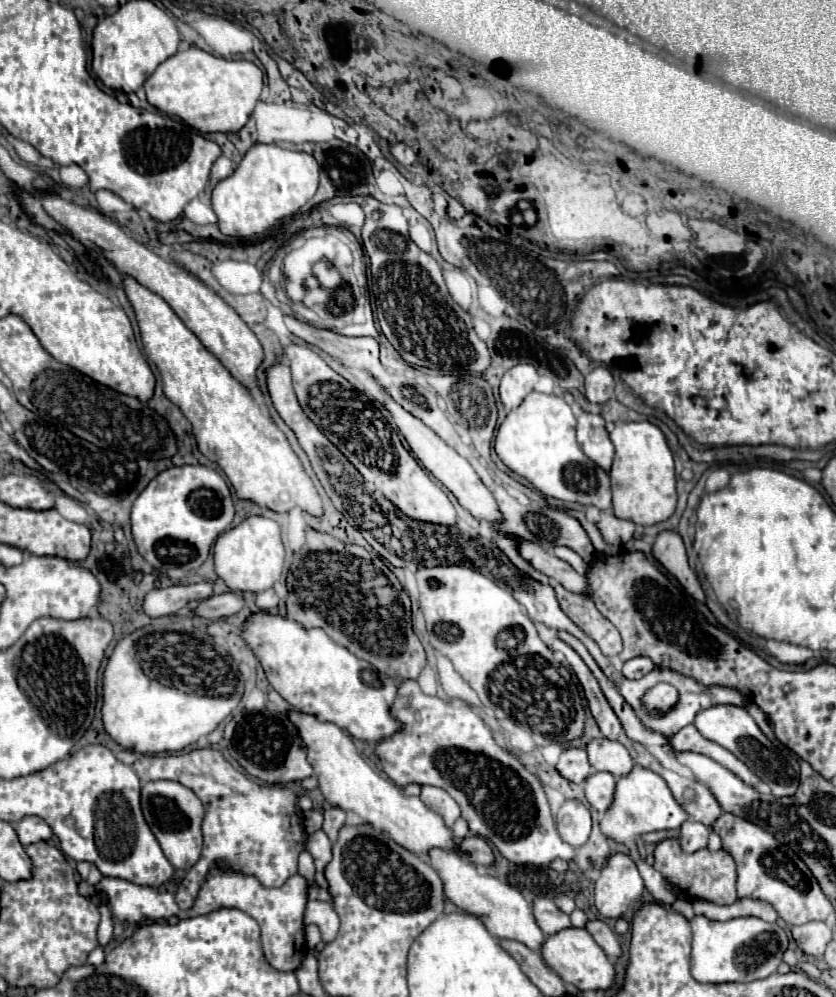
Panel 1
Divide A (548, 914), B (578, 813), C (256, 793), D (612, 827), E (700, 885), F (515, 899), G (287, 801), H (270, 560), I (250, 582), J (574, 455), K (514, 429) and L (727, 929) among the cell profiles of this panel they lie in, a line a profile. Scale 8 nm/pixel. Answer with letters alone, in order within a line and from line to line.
A
B
C G
D
E
F
H I
J K
L

